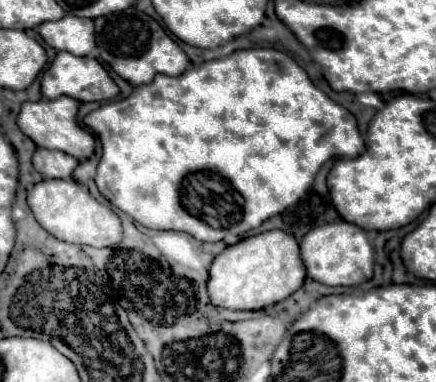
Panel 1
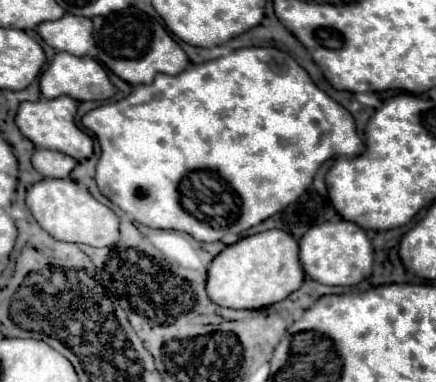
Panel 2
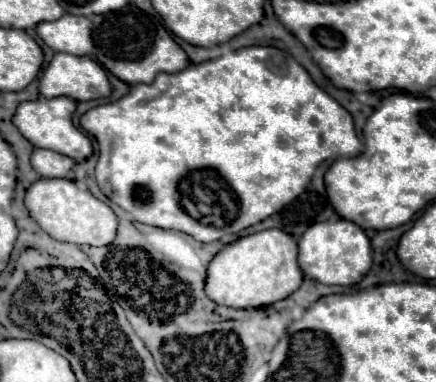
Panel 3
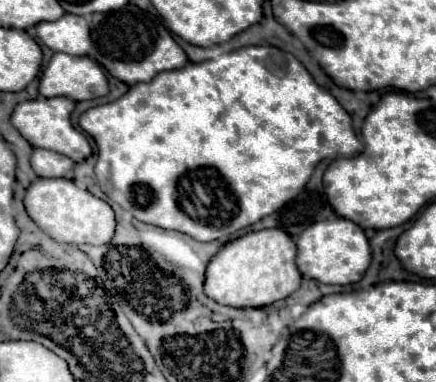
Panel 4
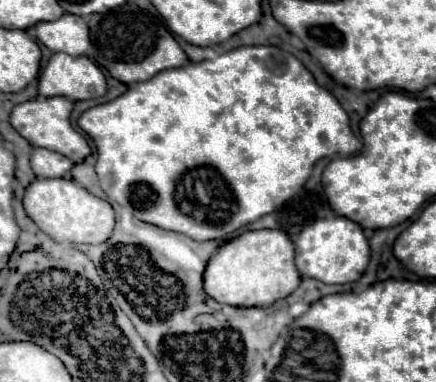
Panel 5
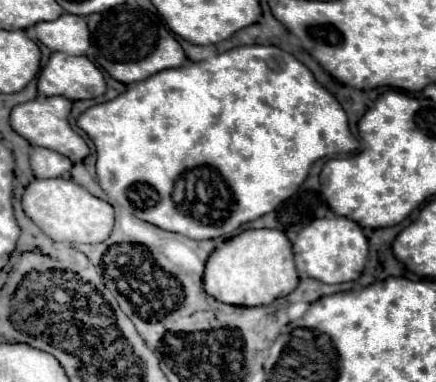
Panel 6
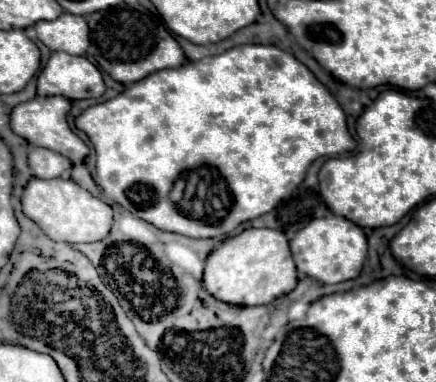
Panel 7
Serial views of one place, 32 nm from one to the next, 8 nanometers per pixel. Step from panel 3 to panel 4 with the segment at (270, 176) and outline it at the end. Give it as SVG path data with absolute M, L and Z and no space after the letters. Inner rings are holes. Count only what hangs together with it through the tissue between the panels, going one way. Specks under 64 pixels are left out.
M246 46L234 52L222 54L216 60L206 60L200 64L188 64L180 70L160 72L152 82L134 84L124 96L114 102L94 106L80 116L80 128L86 130L98 144L98 164L96 164L96 178L102 192L124 210L128 210L136 220L144 224L152 224L164 230L178 230L192 236L198 242L212 242L226 234L234 234L274 212L278 212L288 200L296 198L304 186L308 184L314 168L324 158L340 158L340 156L356 156L362 152L362 142L356 138L352 128L350 114L330 96L324 88L320 88L308 70L288 52L282 52L274 46Z

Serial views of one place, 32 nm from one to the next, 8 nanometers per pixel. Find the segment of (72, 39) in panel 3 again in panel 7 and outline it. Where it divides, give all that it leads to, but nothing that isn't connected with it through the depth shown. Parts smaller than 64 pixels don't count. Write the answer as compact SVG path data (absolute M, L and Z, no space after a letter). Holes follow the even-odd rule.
M64 12L60 18L50 22L42 20L34 28L36 28L38 40L46 44L50 50L62 50L74 56L82 56L90 46L88 24L82 16Z

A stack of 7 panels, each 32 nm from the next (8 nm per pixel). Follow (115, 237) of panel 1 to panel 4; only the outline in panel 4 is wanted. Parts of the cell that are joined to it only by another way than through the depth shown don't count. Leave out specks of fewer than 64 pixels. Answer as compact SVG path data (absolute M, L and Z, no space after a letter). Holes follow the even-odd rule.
M38 178L36 182L32 182L26 190L24 206L28 210L28 216L38 224L38 228L42 228L56 242L100 246L108 244L116 230L114 210L104 200L92 196L86 188L80 188L66 178Z

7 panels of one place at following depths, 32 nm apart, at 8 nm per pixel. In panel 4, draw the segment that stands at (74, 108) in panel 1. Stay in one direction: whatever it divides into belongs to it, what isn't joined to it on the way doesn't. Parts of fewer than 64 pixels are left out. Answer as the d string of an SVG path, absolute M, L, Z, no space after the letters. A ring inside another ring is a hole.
M40 96L36 100L18 104L10 122L34 148L54 150L54 152L60 152L60 154L72 158L74 162L82 162L92 154L92 148L90 148L88 138L72 126L72 122L70 122L72 110L74 110L74 102L70 98L64 98L64 96L42 98Z

